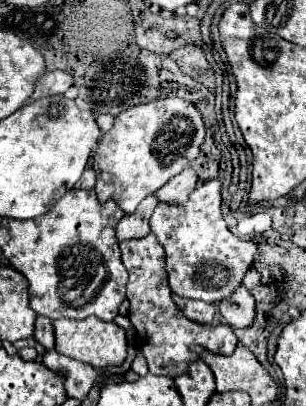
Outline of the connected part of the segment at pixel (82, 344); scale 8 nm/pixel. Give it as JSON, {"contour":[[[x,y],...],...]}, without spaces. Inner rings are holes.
{"contour":[[[86,317],[82,321],[56,319],[54,329],[56,329],[56,351],[58,353],[84,361],[84,363],[92,363],[96,369],[120,367],[128,355],[126,333],[114,321],[102,321],[98,317]]]}

